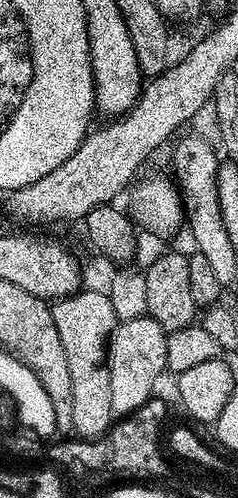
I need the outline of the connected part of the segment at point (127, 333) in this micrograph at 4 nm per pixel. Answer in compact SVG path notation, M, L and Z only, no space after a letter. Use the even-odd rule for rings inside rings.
M150 317L125 319L116 326L107 345L109 369L109 401L116 416L126 417L152 398L155 382L167 371L165 345L168 332Z

